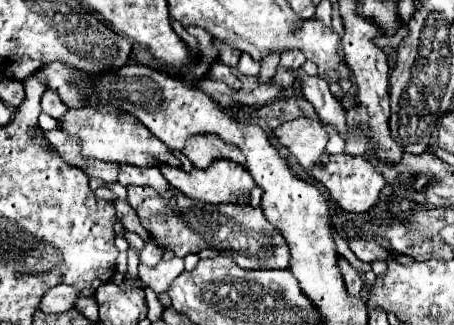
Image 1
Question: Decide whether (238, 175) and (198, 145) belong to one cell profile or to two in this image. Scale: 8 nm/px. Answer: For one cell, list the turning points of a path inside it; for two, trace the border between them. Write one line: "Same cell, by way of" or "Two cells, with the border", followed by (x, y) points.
Two cells, with the border (194, 167), (207, 168), (208, 166), (210, 166), (212, 162), (214, 162), (214, 160), (217, 160), (218, 158), (233, 160), (234, 162), (245, 165)

